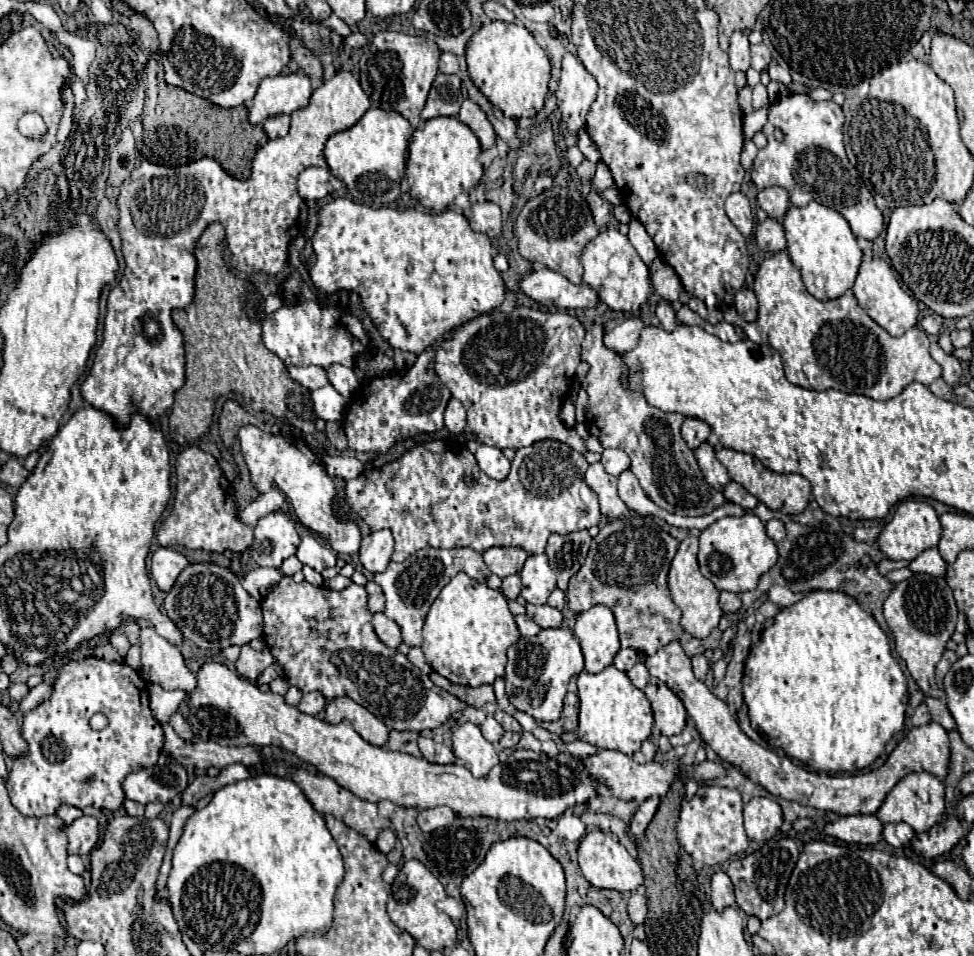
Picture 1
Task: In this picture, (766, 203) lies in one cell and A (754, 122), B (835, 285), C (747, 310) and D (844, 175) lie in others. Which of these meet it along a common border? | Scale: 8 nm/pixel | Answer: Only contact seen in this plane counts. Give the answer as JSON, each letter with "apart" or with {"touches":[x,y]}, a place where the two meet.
{"A":"apart","B":{"touches":[785,213]},"C":"apart","D":{"touches":[781,188]}}

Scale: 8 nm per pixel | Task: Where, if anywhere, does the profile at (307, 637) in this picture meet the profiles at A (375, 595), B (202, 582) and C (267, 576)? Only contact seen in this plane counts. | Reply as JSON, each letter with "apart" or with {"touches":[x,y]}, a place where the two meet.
{"A":{"touches":[367,600]},"B":{"touches":[262,619]},"C":{"touches":[269,588]}}

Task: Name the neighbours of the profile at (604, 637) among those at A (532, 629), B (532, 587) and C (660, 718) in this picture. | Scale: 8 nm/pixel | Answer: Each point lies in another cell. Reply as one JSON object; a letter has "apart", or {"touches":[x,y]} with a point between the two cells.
{"A":"apart","B":"apart","C":"apart"}

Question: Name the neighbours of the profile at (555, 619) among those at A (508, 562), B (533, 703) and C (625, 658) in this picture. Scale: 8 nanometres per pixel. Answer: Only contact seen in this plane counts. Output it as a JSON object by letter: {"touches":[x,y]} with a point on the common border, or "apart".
{"A":"apart","B":{"touches":[551,627]},"C":"apart"}

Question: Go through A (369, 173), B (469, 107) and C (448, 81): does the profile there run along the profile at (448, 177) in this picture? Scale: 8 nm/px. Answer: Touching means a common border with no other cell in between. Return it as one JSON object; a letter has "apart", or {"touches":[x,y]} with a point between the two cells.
{"A":{"touches":[405,158]},"B":{"touches":[471,130]},"C":{"touches":[439,116]}}

